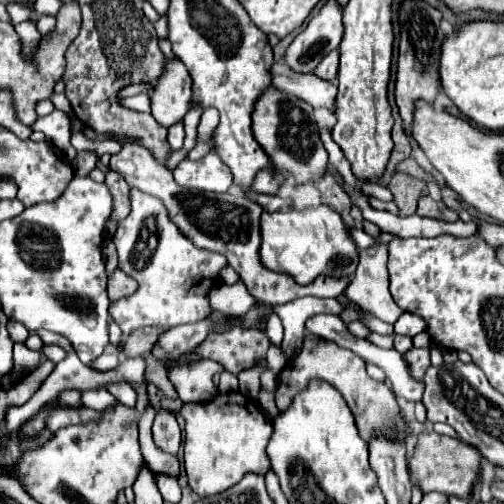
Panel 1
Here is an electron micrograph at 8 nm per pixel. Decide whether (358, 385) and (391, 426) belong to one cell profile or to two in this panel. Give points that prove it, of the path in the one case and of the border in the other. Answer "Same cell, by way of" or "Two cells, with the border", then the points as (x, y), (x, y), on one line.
Same cell, by way of (383, 401)

